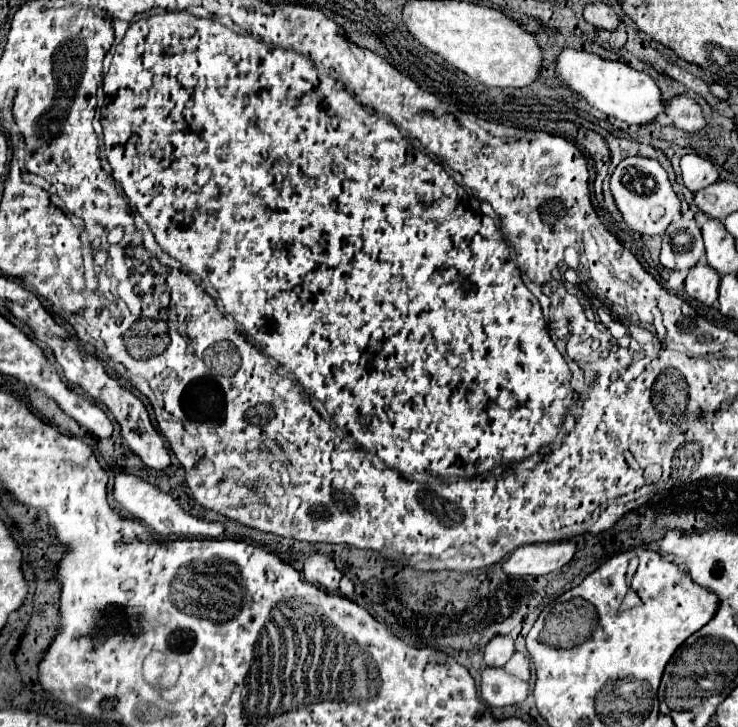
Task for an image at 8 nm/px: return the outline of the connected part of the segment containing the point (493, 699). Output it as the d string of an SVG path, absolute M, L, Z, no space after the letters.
M485 668L481 678L481 698L489 706L521 704L529 694L529 684L509 676L503 668Z

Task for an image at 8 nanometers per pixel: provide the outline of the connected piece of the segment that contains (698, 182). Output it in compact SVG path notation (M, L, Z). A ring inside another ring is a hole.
M687 154L681 158L681 172L683 182L691 192L699 192L713 182L719 180L717 168L711 164L711 160L701 158L699 154Z

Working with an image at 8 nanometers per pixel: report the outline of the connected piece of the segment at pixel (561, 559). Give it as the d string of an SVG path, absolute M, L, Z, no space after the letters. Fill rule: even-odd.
M549 542L517 548L505 562L503 572L511 578L543 576L563 568L575 554L575 542Z

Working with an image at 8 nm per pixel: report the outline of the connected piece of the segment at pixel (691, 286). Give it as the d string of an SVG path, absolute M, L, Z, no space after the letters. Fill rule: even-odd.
M695 264L685 280L685 290L691 298L711 306L717 300L719 280L721 276L713 268L709 268L707 264Z

